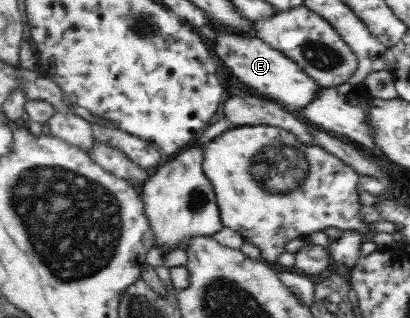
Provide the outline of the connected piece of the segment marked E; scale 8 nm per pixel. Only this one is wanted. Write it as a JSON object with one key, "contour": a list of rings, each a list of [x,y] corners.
{"contour":[[[216,30],[217,55],[243,84],[257,89],[257,93],[283,103],[283,107],[307,109],[323,95],[324,87],[282,51],[272,48],[261,39],[239,39],[222,30]]]}

